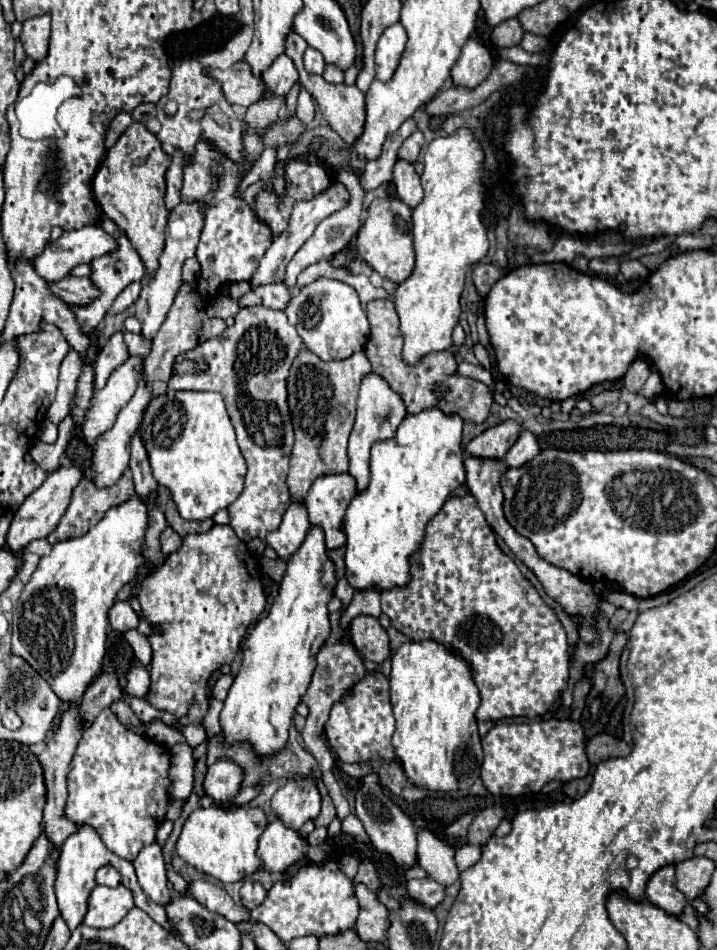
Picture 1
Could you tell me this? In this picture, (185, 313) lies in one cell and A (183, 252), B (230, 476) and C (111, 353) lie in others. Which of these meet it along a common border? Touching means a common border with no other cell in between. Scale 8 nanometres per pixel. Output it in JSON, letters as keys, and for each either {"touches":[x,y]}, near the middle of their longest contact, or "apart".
{"A":{"touches":[168,311]},"B":{"touches":[160,395]},"C":"apart"}

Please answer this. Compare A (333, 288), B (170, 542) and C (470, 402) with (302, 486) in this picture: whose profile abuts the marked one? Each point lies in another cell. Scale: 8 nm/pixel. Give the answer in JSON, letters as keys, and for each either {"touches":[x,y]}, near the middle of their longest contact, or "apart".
{"A":{"touches":[330,359]},"B":"apart","C":{"touches":[368,359]}}

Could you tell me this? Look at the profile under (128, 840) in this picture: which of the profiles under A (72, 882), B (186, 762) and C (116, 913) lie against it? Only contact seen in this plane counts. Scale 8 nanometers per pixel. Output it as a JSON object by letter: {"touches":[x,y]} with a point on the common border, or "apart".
{"A":{"touches":[104,843]},"B":{"touches":[168,773]},"C":"apart"}

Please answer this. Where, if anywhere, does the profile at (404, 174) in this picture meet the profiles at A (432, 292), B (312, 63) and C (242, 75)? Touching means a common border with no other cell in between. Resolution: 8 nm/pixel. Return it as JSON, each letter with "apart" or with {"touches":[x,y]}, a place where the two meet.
{"A":{"touches":[422,191]},"B":"apart","C":"apart"}

